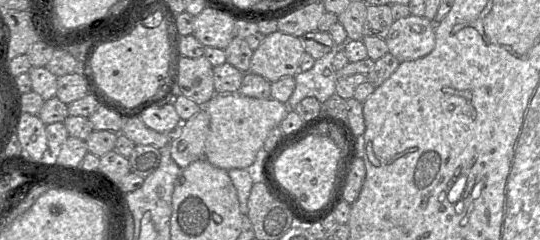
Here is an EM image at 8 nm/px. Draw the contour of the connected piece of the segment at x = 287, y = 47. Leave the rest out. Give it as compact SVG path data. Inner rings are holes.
M275 31L266 35L253 51L249 72L276 82L284 76L294 76L299 71L305 53L301 38Z

